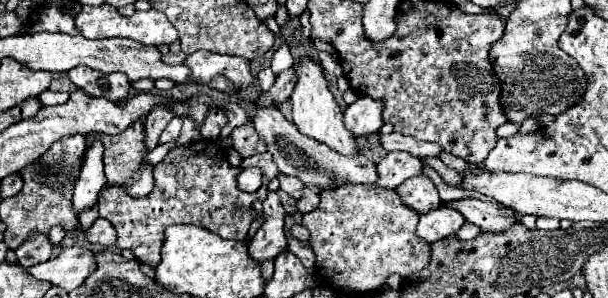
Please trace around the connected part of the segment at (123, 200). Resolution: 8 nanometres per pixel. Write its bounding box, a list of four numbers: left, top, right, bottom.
[99,139,279,269]

